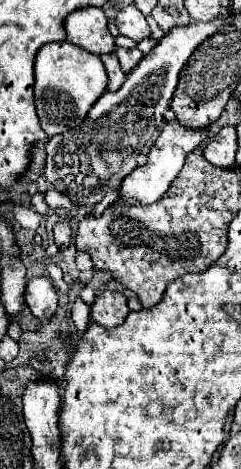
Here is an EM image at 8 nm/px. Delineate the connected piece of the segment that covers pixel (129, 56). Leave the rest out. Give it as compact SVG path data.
M119 47L117 49L117 59L121 63L123 73L129 73L143 59L143 53L139 49L123 49L123 47Z

